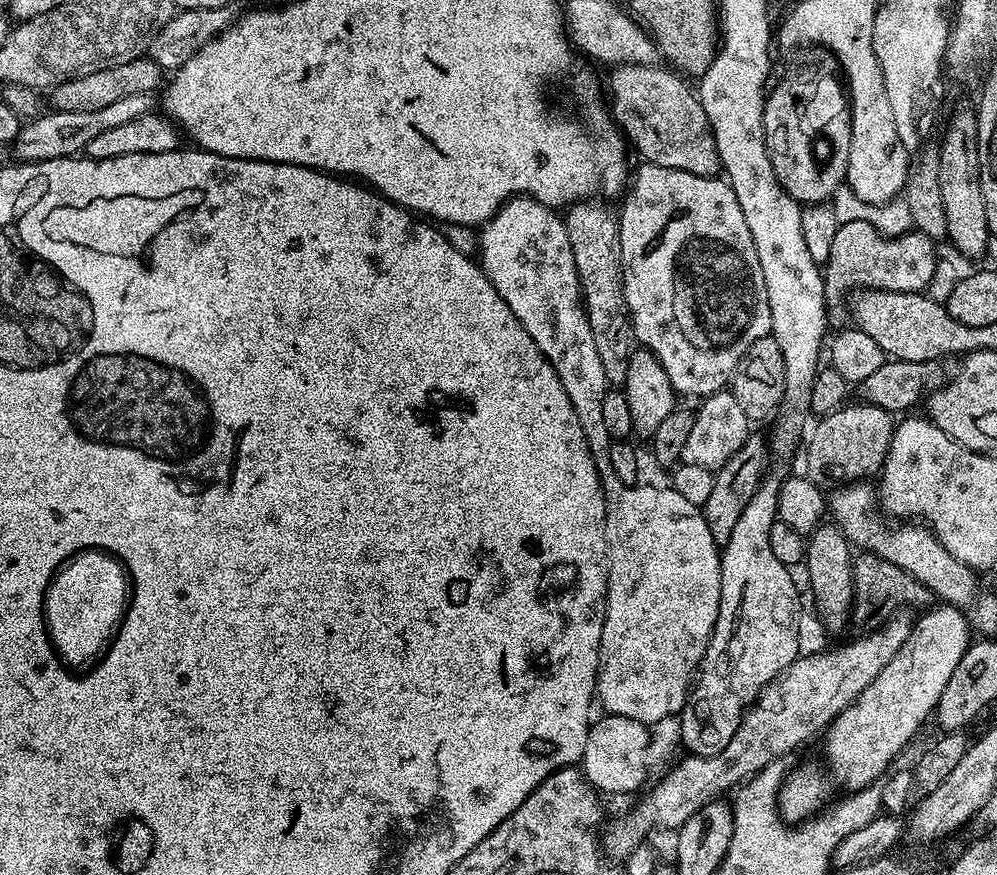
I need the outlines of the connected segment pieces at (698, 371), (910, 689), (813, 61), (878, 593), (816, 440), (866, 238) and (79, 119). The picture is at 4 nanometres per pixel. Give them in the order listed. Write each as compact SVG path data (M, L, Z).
M647 162L635 169L623 197L624 205L618 208L620 221L620 261L624 271L624 293L628 303L628 314L632 317L632 335L639 347L647 348L658 358L662 370L670 378L672 388L681 397L712 396L715 392L727 389L736 374L736 368L742 362L746 350L758 342L758 338L769 335L772 330L770 318L770 302L766 298L766 278L762 278L762 262L758 262L758 250L754 250L754 238L750 234L750 226L746 226L746 217L742 215L742 206L738 206L738 198L728 185L727 179L716 176L699 176L686 174L686 170L670 170L666 166Z
M941 603L939 606L929 607L921 616L924 617L913 623L912 633L908 635L906 642L902 642L898 654L894 654L894 658L890 658L890 662L886 662L882 670L878 670L878 678L874 678L874 682L870 682L870 686L866 686L866 690L858 694L853 704L839 712L826 729L828 745L824 748L824 756L828 759L828 768L832 771L833 778L842 787L848 788L844 790L849 793L875 785L893 767L892 759L919 734L928 715L931 717L935 713L938 698L942 698L942 690L946 690L946 682L950 682L950 674L954 674L954 666L958 666L962 654L966 654L973 639L974 633L967 616L950 604Z
M831 55L812 56L804 60L776 89L767 93L764 102L764 141L778 182L801 206L831 201L837 188L845 183L850 158L852 113L850 97L838 75L838 65Z
M860 554L853 559L852 562L852 607L850 609L850 620L854 625L857 624L858 627L864 628L860 630L875 630L880 628L885 624L885 622L892 619L893 616L897 615L901 610L908 610L904 608L920 608L919 610L924 610L929 607L933 603L934 597L932 591L926 587L922 582L918 582L914 579L910 574L906 574L906 570L902 570L898 566L894 566L894 562L886 562L886 558L882 558L881 556L873 556L871 554Z
M845 403L844 407L815 421L816 429L813 430L812 441L808 444L806 475L818 485L843 486L849 482L875 477L886 462L886 454L892 441L893 413L887 412L882 406L852 403Z
M845 220L839 225L830 256L823 265L824 301L836 310L853 290L881 288L895 292L924 292L934 278L937 241L925 232L911 230L891 238L865 220Z
M133 94L106 106L103 110L89 110L80 112L45 111L35 120L27 121L21 127L14 145L15 159L20 162L39 162L42 160L62 160L76 158L87 149L88 143L106 130L119 126L125 122L131 122L133 118L145 116L153 111L153 97L149 94Z

